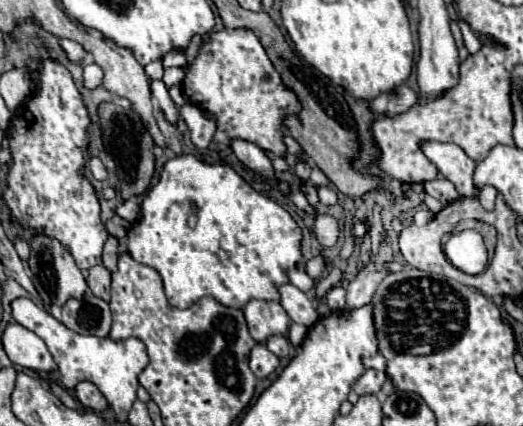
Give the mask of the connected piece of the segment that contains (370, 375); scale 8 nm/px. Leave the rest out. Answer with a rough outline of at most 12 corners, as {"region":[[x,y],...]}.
{"region":[[366,369],[352,385],[358,395],[378,393],[386,375]]}

